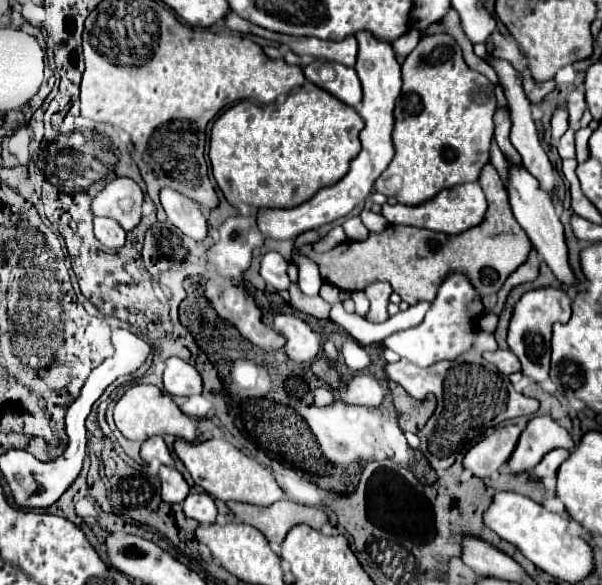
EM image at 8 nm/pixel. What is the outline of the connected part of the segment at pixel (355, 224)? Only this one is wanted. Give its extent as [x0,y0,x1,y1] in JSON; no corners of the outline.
[343,215,369,241]

